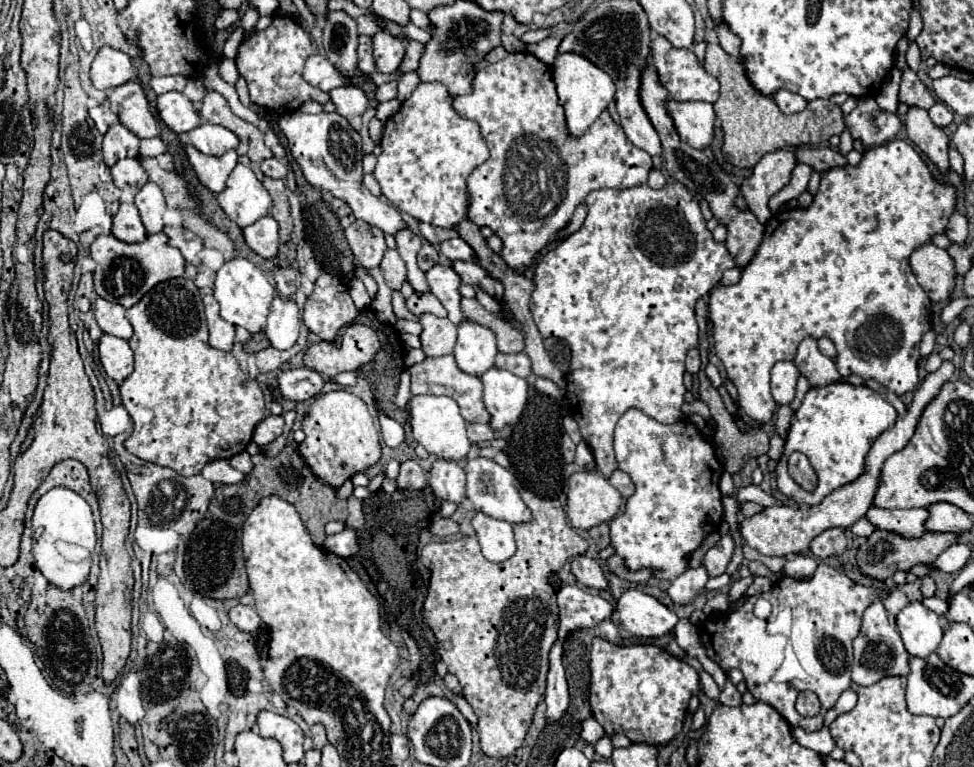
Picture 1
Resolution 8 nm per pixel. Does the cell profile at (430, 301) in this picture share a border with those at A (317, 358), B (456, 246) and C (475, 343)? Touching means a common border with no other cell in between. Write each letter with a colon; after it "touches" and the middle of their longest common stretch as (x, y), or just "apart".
A: apart
B: apart
C: apart

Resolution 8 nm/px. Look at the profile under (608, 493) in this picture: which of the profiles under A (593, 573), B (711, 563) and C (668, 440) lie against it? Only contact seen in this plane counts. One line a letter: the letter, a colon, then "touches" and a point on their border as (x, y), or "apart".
A: apart
B: apart
C: touches (618, 513)

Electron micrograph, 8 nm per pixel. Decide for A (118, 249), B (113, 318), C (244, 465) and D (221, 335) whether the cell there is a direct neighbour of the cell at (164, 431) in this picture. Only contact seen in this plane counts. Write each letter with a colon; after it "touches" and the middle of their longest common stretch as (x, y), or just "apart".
A: touches (151, 288)
B: touches (130, 323)
C: touches (236, 454)
D: touches (207, 328)

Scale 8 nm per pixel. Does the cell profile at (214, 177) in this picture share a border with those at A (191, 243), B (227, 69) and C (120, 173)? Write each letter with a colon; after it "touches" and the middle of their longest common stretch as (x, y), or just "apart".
A: apart
B: apart
C: apart

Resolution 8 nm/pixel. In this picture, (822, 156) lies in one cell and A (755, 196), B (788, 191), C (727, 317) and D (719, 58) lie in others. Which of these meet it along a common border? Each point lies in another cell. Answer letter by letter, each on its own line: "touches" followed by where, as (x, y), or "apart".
A: touches (793, 156)
B: touches (805, 164)
C: touches (835, 166)
D: touches (818, 145)

